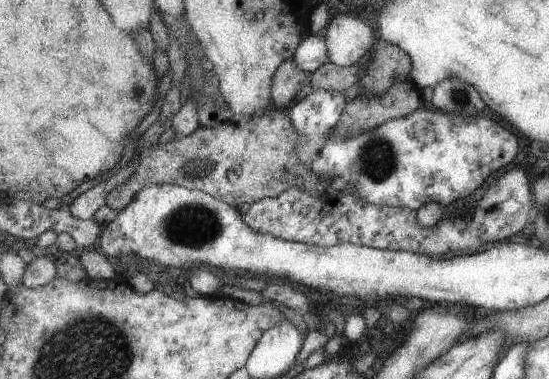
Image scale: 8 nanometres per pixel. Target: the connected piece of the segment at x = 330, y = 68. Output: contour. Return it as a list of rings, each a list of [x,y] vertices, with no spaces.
[[[366,59],[344,68],[337,67],[327,61],[310,73],[309,84],[312,88],[335,90],[343,93],[347,87],[357,83],[365,68]]]

